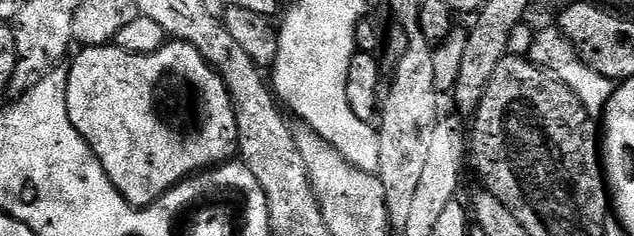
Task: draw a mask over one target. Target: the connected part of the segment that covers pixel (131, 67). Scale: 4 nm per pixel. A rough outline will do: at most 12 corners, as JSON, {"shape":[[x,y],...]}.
{"shape":[[186,39],[82,47],[72,125],[132,207],[239,154]]}

